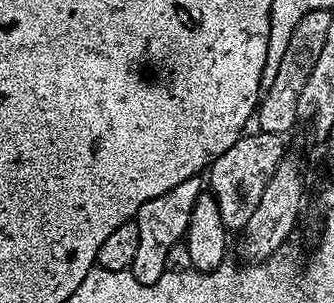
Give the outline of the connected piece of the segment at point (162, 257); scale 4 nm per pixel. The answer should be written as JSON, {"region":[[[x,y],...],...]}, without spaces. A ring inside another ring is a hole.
{"region":[[[195,177],[188,181],[180,181],[168,193],[160,193],[160,197],[152,197],[152,201],[144,201],[140,205],[136,222],[140,229],[140,246],[136,249],[136,257],[132,257],[130,274],[144,285],[158,283],[166,274],[168,249],[172,245],[183,242],[186,230],[192,217],[192,209],[196,205],[196,197],[203,194],[204,183],[201,178]]]}

